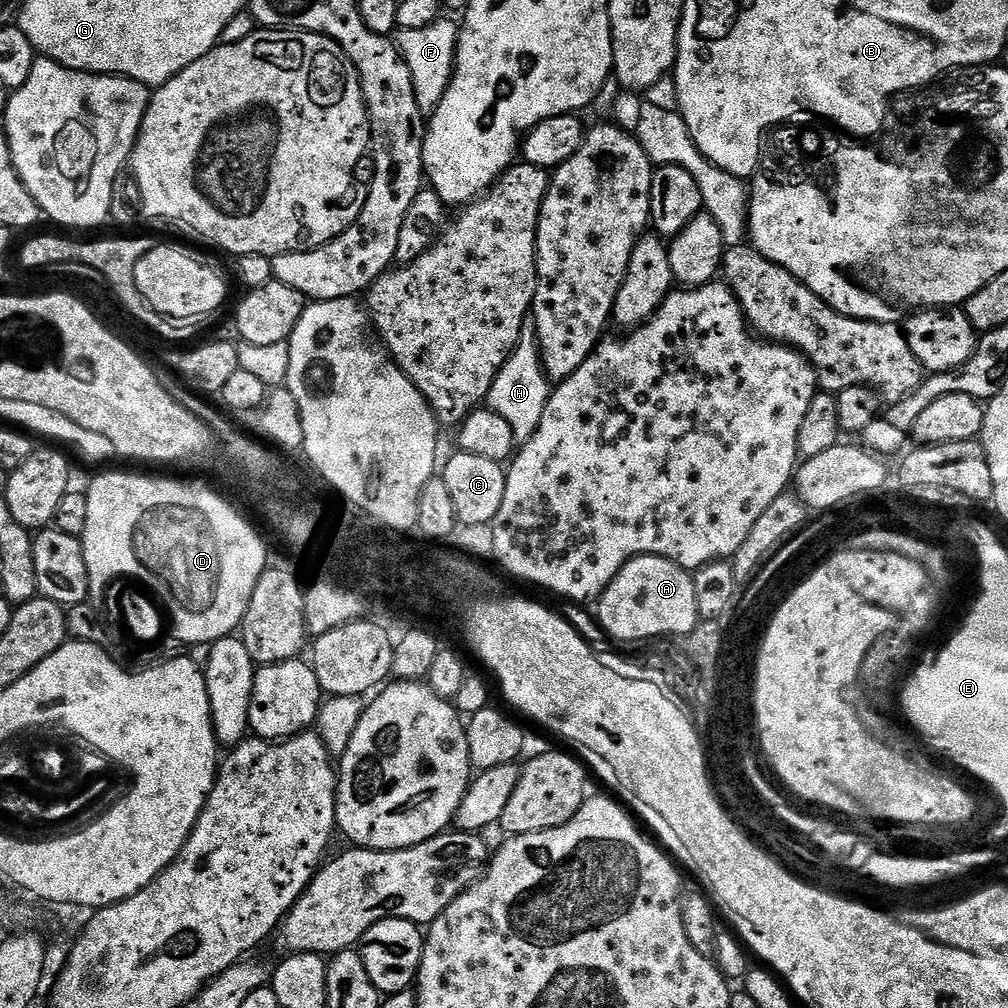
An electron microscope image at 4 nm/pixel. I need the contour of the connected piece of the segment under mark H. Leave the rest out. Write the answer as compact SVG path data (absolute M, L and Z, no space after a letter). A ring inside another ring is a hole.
M526 322L522 326L522 334L516 348L490 386L486 404L492 411L506 418L507 425L514 432L515 440L523 442L529 440L538 430L538 422L542 422L542 410L546 410L549 395L550 381L544 374L543 364L540 363L540 345L536 343L536 326Z

